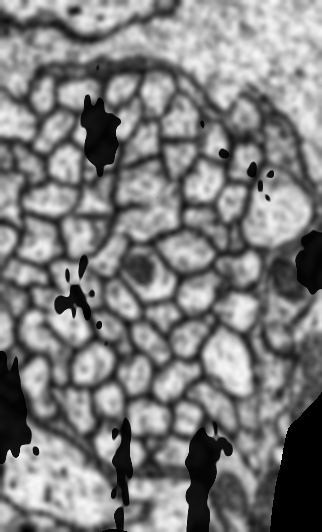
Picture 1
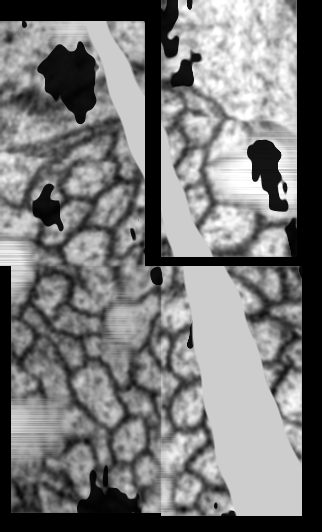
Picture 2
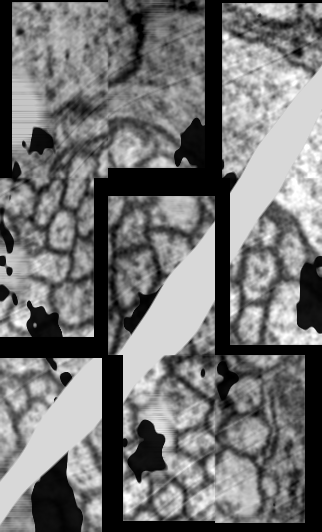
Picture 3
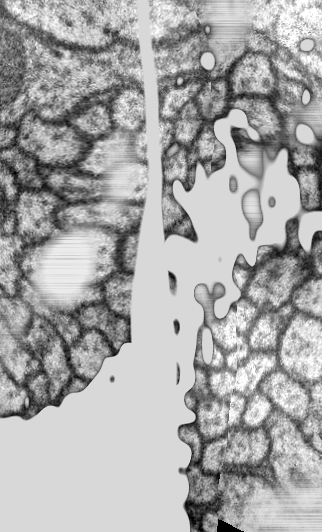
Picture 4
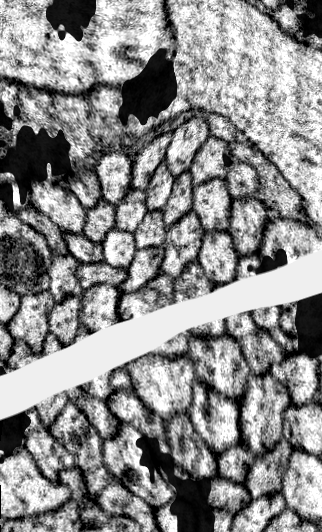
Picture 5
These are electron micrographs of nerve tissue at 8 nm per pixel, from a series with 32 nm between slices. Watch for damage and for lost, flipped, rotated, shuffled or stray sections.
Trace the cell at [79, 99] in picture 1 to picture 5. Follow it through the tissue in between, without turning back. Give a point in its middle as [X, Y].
[116, 177]

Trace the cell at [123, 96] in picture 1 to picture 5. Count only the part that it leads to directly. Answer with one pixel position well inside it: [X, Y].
[150, 158]

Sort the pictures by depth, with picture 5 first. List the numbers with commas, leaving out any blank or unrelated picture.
5, 4, 3, 2, 1

